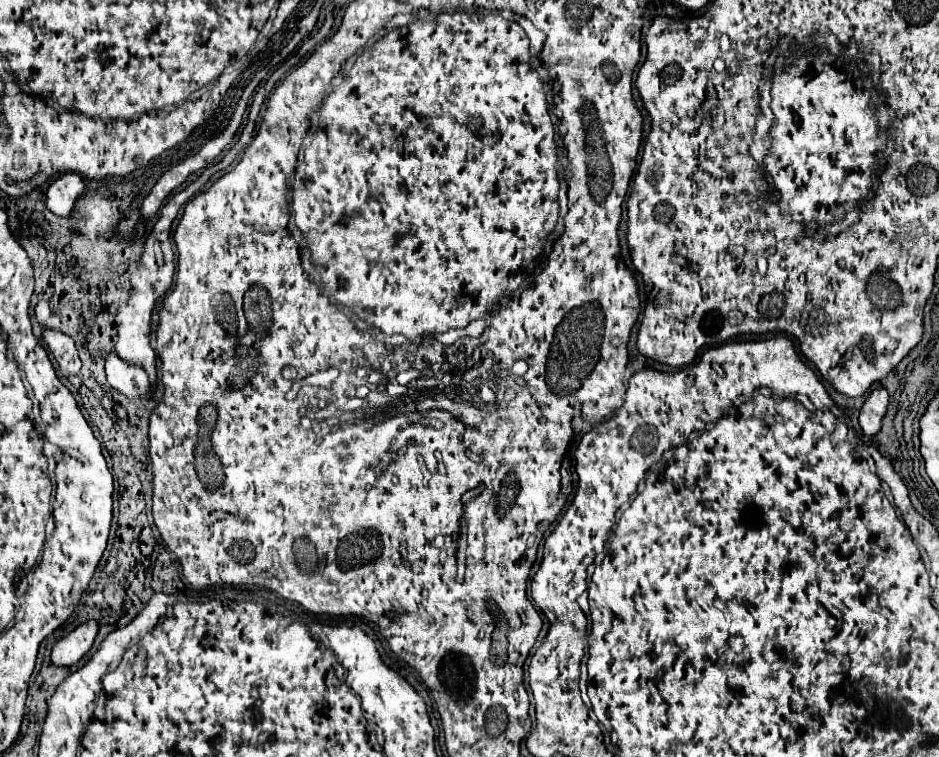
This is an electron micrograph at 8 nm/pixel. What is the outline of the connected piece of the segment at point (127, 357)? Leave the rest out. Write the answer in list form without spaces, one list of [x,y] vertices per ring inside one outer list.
[[[200,177],[196,179],[192,185],[188,185],[186,189],[182,189],[180,193],[176,193],[164,207],[162,207],[162,213],[160,213],[160,219],[156,221],[148,241],[146,241],[146,249],[144,249],[144,255],[142,259],[132,267],[128,269],[130,273],[130,281],[132,281],[132,293],[128,297],[128,305],[124,305],[118,313],[118,345],[116,345],[116,353],[118,357],[122,357],[126,363],[134,363],[138,367],[142,367],[146,373],[148,373],[148,379],[150,379],[150,389],[154,391],[156,389],[156,355],[154,355],[154,349],[150,345],[150,329],[152,329],[152,311],[158,303],[158,299],[168,291],[170,283],[172,283],[172,277],[174,277],[174,251],[172,251],[172,245],[170,245],[170,227],[172,227],[172,221],[176,219],[178,215],[178,209],[190,199],[194,197],[200,189],[204,189],[204,185],[208,183],[210,177]]]

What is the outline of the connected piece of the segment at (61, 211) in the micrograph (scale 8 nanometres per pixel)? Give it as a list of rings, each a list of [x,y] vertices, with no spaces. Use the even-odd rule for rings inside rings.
[[[64,173],[46,191],[46,207],[58,217],[70,217],[78,197],[84,193],[84,181],[78,173]]]

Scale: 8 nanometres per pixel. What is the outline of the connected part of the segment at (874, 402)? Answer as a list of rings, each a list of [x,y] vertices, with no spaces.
[[[878,387],[874,389],[864,407],[860,409],[860,427],[864,431],[864,435],[872,437],[880,431],[880,425],[882,425],[882,417],[886,415],[886,409],[888,409],[888,403],[890,403],[890,395],[886,389]]]

